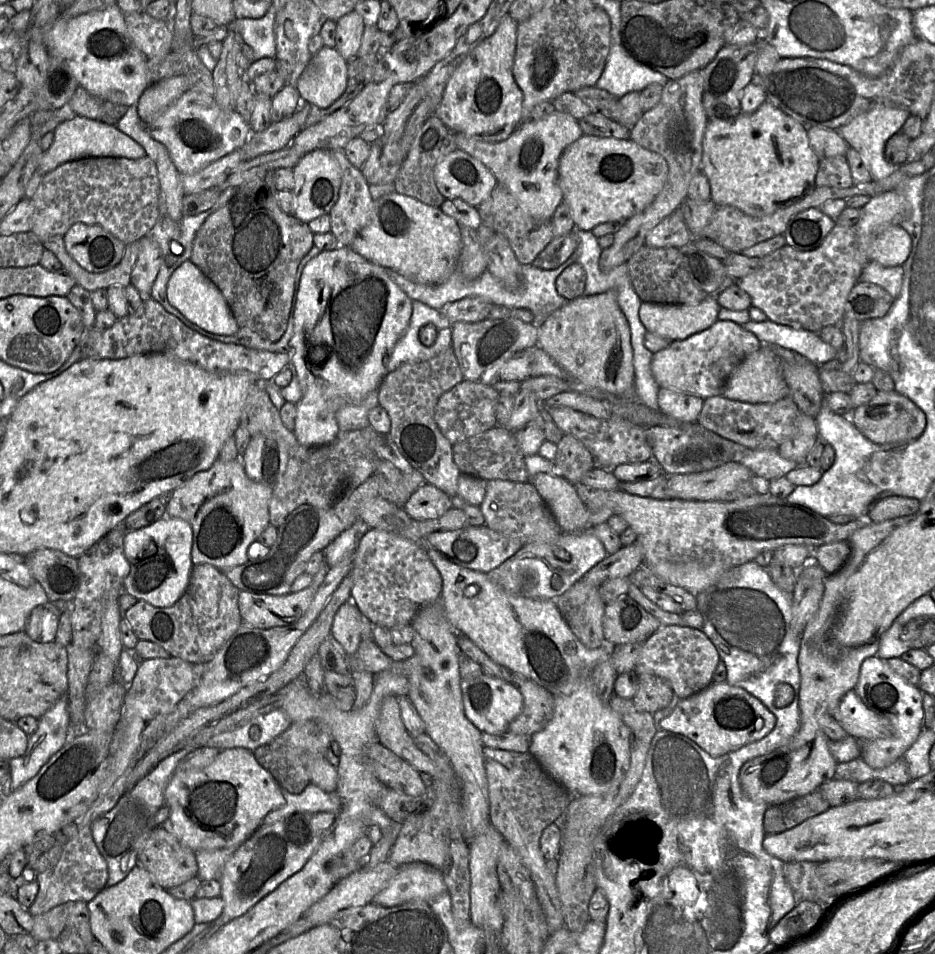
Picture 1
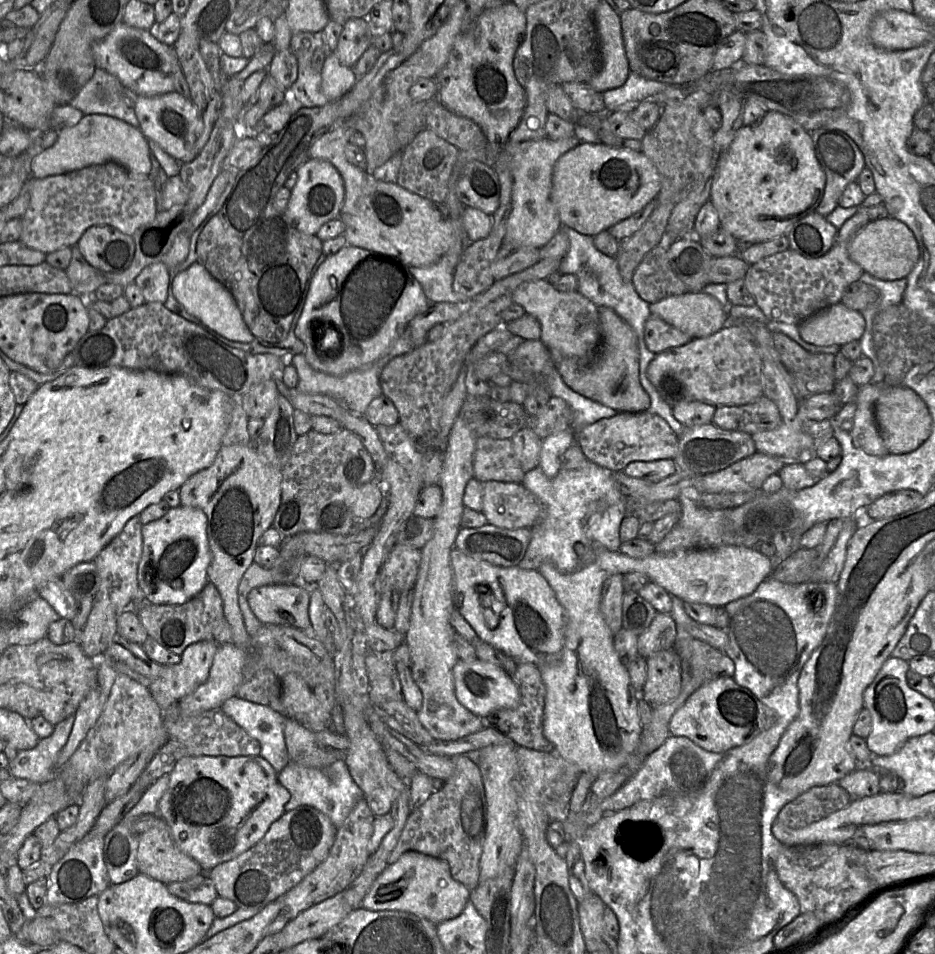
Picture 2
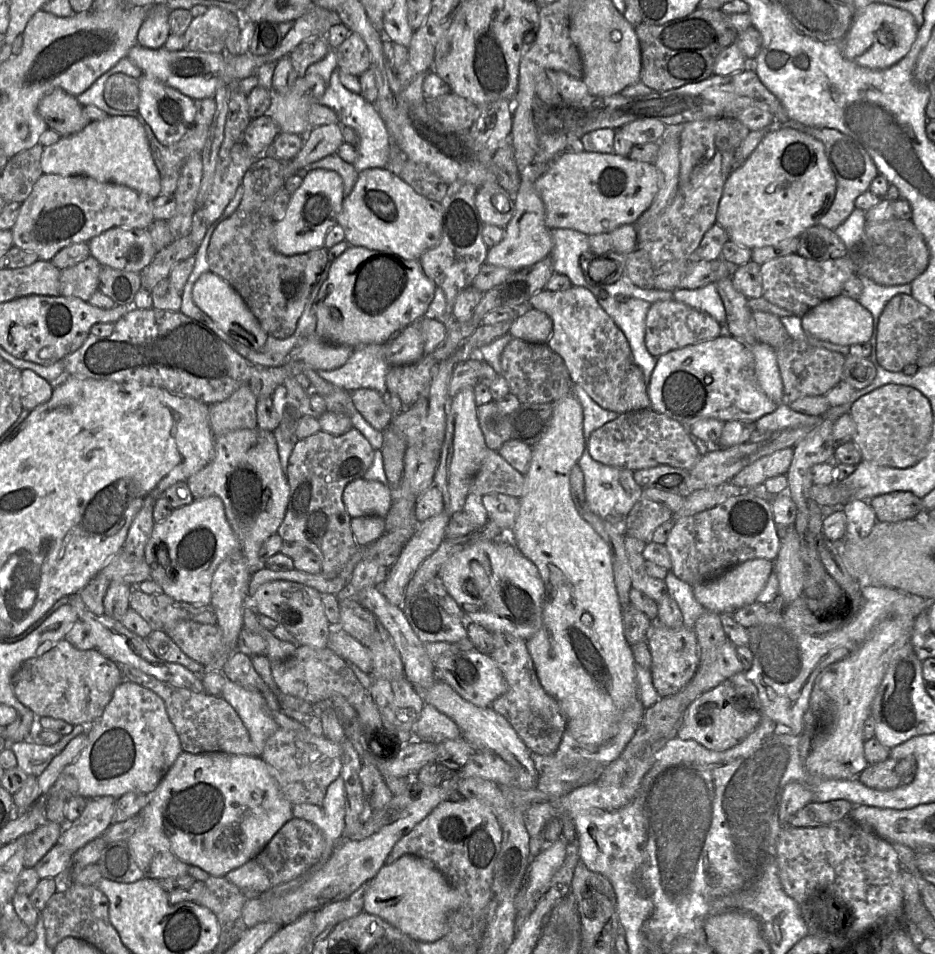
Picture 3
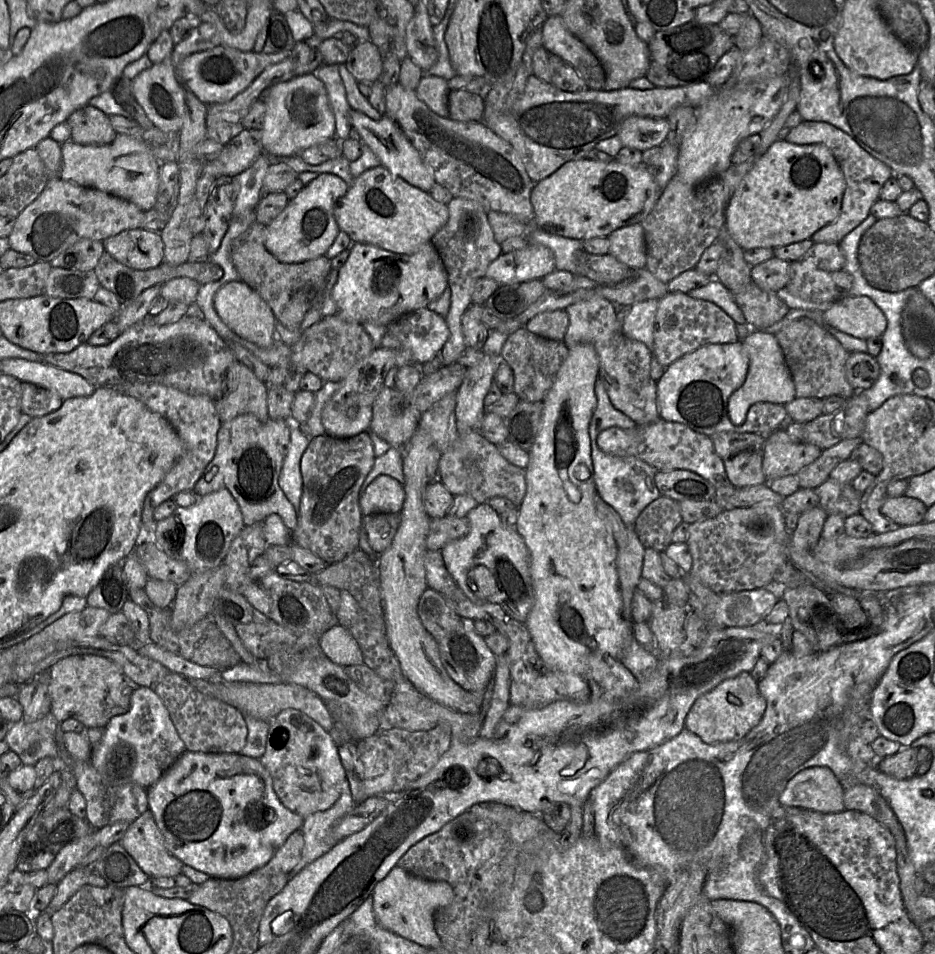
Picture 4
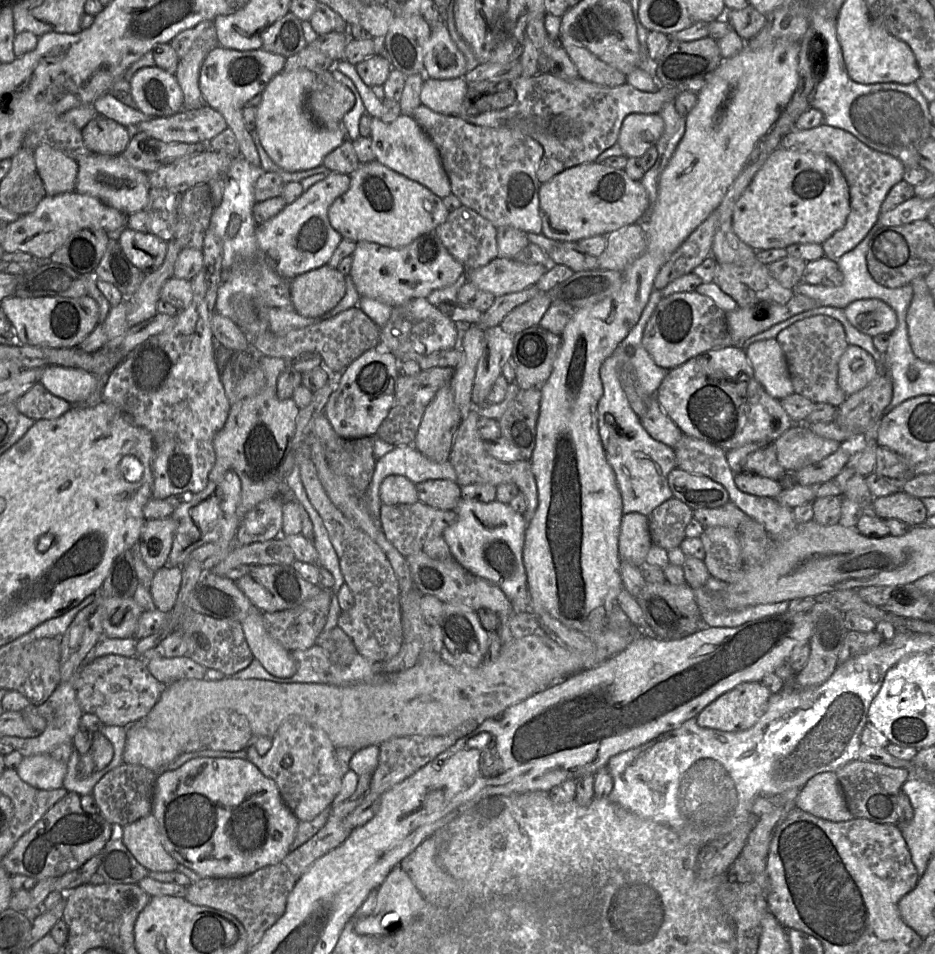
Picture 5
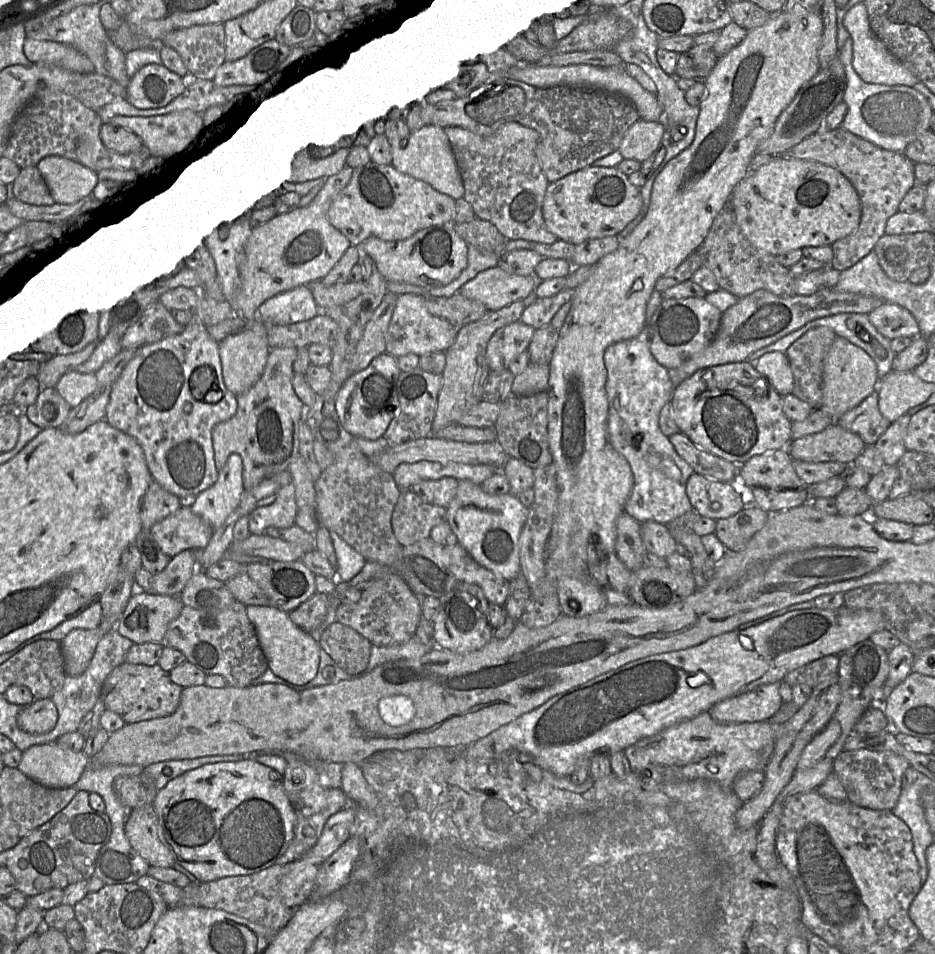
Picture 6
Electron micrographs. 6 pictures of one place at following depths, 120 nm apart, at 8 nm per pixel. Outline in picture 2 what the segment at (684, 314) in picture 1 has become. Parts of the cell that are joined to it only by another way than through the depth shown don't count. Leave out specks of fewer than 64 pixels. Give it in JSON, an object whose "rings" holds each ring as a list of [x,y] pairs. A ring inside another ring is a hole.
{"rings":[[[703,292],[669,296],[650,303],[649,310],[693,339],[715,333],[729,323],[726,308]]]}

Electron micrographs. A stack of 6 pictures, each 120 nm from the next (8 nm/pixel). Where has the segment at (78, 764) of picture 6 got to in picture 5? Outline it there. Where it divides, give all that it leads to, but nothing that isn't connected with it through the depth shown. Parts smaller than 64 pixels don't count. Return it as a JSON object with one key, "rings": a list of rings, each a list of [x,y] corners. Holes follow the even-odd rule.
{"rings":[[[50,753],[23,757],[18,769],[19,777],[27,784],[42,790],[63,787],[67,763],[55,760]]]}

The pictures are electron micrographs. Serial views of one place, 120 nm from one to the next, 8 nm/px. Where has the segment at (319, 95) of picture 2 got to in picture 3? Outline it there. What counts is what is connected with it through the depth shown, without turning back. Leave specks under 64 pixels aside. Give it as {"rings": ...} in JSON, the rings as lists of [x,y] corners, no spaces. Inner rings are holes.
{"rings":[[[337,71],[331,75],[325,93],[318,103],[331,108],[342,126],[349,126],[357,133],[359,138],[358,157],[353,167],[358,173],[371,168],[386,168],[390,158],[390,135],[373,104],[367,102],[361,94],[346,89],[342,85]]]}

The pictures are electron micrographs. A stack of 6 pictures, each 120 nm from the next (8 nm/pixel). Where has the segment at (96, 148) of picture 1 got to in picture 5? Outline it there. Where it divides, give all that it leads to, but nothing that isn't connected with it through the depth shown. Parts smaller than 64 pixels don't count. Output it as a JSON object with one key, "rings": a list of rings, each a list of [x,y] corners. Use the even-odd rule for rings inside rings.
{"rings":[[[91,153],[77,157],[76,162],[78,174],[75,190],[77,192],[95,197],[126,215],[145,209],[151,190],[147,173],[129,165],[121,155],[109,156]]]}

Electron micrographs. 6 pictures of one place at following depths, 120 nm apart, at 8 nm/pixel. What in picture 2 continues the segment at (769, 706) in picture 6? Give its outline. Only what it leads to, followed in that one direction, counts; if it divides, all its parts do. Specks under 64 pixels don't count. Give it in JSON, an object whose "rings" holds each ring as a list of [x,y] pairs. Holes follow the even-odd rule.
{"rings":[[[733,677],[714,678],[698,688],[674,713],[669,722],[672,736],[683,736],[702,749],[722,753],[752,741],[761,732],[771,728],[777,720],[777,713],[764,705],[749,689],[738,685]]]}

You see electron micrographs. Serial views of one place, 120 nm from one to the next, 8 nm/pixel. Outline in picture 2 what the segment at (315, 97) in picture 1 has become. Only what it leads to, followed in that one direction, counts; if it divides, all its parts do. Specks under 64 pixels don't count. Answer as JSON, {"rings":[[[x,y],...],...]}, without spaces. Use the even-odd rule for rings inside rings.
{"rings":[[[333,52],[327,53],[320,73],[321,91],[329,102],[342,98],[358,80],[353,69],[341,64]]]}

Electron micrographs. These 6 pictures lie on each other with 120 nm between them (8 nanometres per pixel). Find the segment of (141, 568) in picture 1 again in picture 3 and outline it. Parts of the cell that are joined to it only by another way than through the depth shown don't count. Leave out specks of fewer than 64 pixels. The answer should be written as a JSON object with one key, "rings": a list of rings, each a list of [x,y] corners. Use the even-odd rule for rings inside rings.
{"rings":[[[208,496],[173,509],[165,520],[155,522],[144,549],[144,559],[150,568],[151,580],[161,586],[164,594],[178,601],[210,604],[213,574],[227,556],[238,548],[239,541],[227,521],[222,500],[217,496]]]}

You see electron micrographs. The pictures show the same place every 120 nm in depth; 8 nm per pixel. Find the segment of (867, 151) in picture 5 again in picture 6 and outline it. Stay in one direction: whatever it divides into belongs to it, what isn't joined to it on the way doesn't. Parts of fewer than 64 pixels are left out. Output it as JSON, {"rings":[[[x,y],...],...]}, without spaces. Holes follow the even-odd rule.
{"rings":[[[842,127],[817,132],[787,150],[782,157],[814,161],[834,168],[844,175],[857,191],[861,201],[861,218],[859,226],[854,233],[843,239],[837,240],[831,245],[833,258],[830,266],[840,272],[854,266],[874,250],[877,241],[886,234],[885,227],[888,219],[899,212],[899,205],[902,199],[915,184],[914,163],[912,163],[904,153],[880,148]]]}

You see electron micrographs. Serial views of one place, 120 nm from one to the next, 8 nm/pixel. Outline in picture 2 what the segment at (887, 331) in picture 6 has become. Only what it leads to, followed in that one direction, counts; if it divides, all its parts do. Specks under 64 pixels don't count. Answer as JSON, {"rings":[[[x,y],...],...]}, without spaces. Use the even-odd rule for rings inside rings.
{"rings":[[[842,302],[831,305],[812,315],[799,324],[799,333],[808,343],[817,346],[830,346],[860,340],[865,330],[865,318],[859,311],[847,308]]]}

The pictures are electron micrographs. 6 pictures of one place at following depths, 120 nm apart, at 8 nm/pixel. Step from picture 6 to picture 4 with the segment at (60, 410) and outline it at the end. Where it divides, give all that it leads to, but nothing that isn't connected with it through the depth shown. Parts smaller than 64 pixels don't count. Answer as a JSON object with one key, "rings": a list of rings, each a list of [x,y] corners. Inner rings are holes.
{"rings":[[[22,382],[22,413],[32,418],[43,416],[60,408],[62,402],[57,393],[33,383]]]}

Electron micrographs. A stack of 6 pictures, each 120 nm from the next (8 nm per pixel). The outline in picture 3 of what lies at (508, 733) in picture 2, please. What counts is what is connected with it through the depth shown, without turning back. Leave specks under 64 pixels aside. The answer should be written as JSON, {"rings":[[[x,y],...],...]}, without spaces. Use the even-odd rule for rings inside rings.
{"rings":[[[494,631],[491,657],[502,672],[507,685],[504,694],[492,704],[492,709],[513,727],[527,748],[537,755],[555,752],[566,730],[566,719],[558,702],[542,687],[527,648],[527,641],[504,631]]]}

